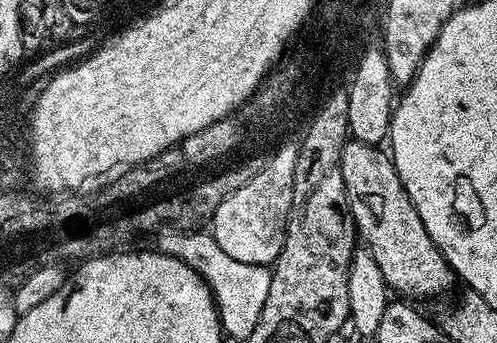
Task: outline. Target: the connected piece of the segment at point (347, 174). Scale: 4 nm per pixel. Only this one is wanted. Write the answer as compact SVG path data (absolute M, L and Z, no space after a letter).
M350 138L343 146L341 169L360 243L375 258L375 266L390 289L405 298L441 296L451 291L455 285L453 268L431 242L431 234L427 234L427 226L423 226L423 218L419 218L419 210L415 210L395 170L392 155L384 147Z

